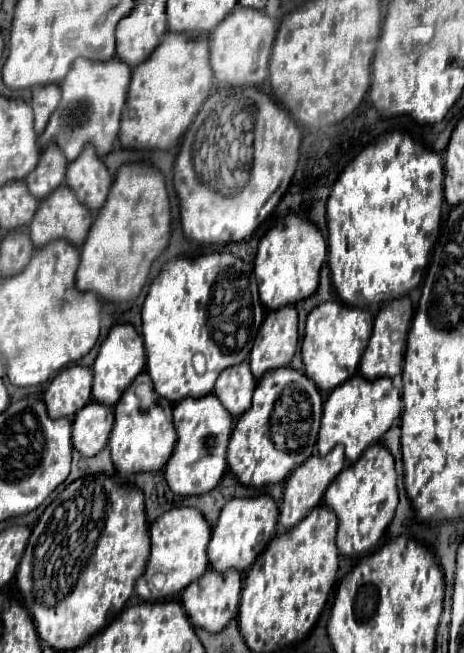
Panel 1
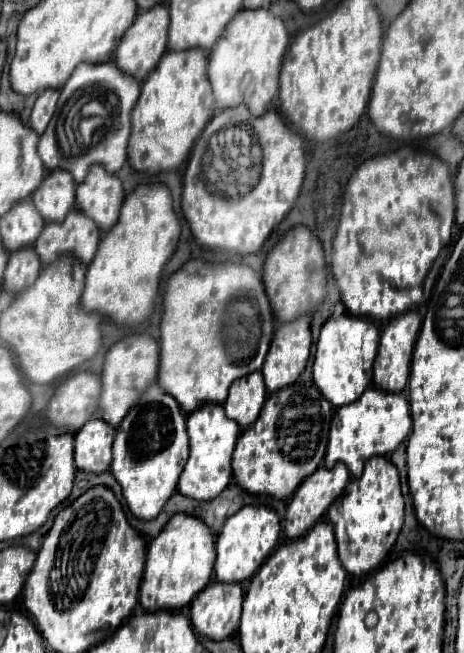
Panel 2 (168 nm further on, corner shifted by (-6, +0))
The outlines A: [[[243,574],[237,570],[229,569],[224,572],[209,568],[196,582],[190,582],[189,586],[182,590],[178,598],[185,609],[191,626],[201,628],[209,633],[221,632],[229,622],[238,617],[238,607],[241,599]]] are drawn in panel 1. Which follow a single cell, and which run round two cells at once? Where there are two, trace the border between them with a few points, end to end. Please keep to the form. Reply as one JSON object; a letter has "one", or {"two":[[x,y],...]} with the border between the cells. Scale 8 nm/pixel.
{"A":"one"}

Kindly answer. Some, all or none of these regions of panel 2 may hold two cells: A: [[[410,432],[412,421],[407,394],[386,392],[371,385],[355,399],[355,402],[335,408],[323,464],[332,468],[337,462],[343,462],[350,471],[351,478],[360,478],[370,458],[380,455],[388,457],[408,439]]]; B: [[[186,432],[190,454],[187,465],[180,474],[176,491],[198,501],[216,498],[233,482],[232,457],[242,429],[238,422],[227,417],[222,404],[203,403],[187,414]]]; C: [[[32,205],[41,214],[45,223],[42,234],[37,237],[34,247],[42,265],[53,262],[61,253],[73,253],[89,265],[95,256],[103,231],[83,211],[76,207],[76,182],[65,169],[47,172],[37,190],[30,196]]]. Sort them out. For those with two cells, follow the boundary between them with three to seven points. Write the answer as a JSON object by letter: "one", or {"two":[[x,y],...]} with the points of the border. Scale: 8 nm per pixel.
{"A":"one","B":"one","C":{"two":[[75,207],[61,220],[46,222]]}}

